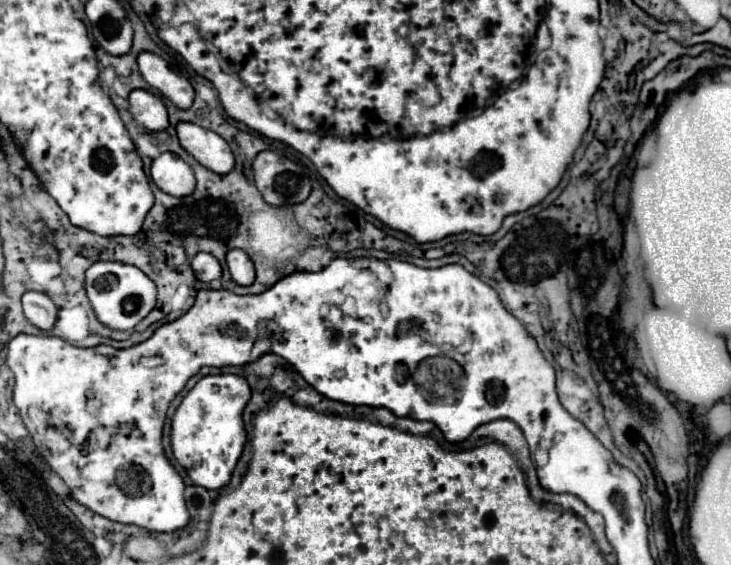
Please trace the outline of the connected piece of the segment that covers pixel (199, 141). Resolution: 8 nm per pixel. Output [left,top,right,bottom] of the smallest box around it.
[177,123,235,175]

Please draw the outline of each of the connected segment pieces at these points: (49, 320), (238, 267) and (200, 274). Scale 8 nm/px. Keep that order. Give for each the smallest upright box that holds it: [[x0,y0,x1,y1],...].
[[23,291,59,331],[227,249,255,285],[191,253,221,283]]

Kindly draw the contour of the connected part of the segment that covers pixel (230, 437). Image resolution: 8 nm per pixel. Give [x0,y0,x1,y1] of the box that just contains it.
[171,373,251,489]

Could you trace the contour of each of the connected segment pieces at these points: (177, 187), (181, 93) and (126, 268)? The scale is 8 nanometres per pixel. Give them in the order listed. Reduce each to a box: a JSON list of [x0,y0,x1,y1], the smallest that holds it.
[[151,153,195,197],[137,51,195,109],[85,261,157,331]]

